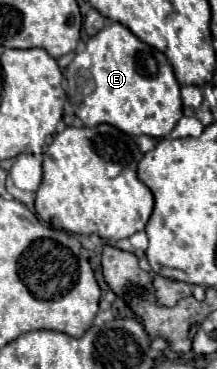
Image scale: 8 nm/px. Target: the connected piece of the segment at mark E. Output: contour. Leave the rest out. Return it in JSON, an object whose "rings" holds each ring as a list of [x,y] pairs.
{"rings":[[[119,22],[105,26],[99,34],[89,38],[87,50],[79,52],[67,68],[67,96],[75,114],[83,120],[83,124],[85,126],[113,124],[115,128],[121,128],[125,134],[131,136],[141,136],[141,134],[153,138],[169,136],[175,124],[183,116],[183,102],[179,90],[181,86],[165,54],[141,42],[133,32],[129,32],[129,28],[125,28]]]}

